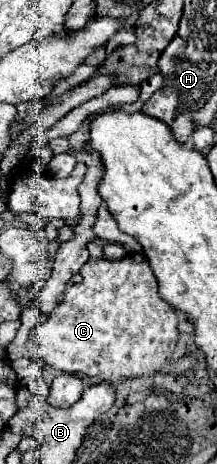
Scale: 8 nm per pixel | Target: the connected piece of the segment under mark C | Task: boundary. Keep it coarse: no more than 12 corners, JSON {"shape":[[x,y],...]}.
{"shape":[[143,254],[89,260],[31,356],[119,382],[185,374]]}

